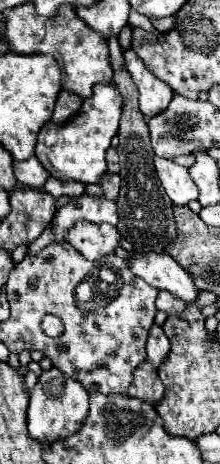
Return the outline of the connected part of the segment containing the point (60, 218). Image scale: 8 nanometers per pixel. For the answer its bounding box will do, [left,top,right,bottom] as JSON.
[51,195,117,243]

